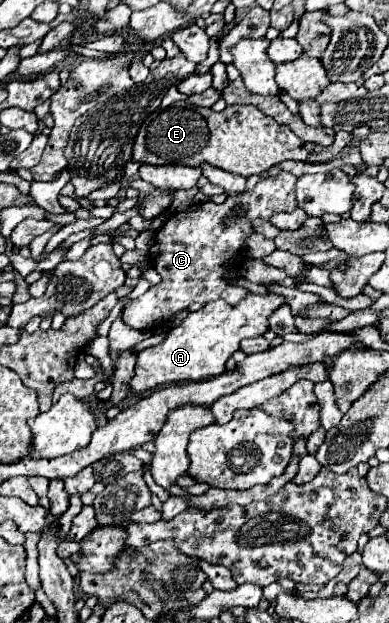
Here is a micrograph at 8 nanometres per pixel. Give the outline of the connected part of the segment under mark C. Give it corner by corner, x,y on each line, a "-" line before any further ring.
281,171
277,176
267,176
261,178
257,182
257,186
249,192
241,192
235,196
227,196
227,200
223,204
213,204
213,202
203,202
203,204
193,204
183,212
175,212
155,234
155,244
149,248
149,262
153,264
153,268
161,274
161,284
151,286
145,294
141,294
137,300
133,300
131,304
125,306
123,310
123,322
135,330
153,330
161,324
165,324
175,312
189,308
193,302
213,302
223,298
229,306
239,304
249,290
237,284
229,284
229,280
225,278
227,270
241,266
243,262
243,246
245,240
255,232
253,230
253,220
263,218
269,220
273,214
279,212
291,212
293,208
297,208
295,202
295,189
297,178
289,172

